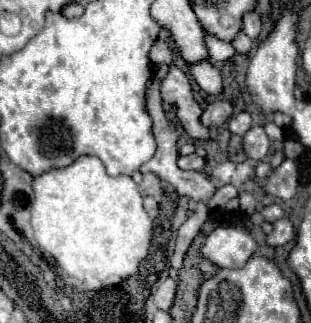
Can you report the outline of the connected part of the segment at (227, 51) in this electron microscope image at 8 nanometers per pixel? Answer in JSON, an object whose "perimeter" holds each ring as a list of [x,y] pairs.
{"perimeter":[[[206,35],[206,45],[208,45],[208,51],[210,51],[210,61],[218,61],[218,63],[224,63],[228,59],[232,59],[236,55],[236,49],[232,47],[232,43],[226,43],[226,41],[220,41],[212,35]]]}

